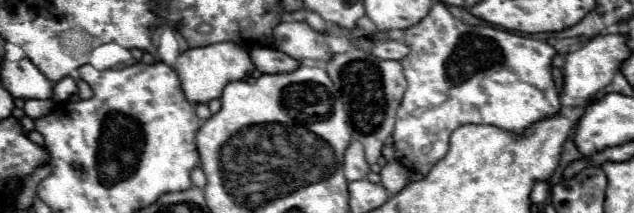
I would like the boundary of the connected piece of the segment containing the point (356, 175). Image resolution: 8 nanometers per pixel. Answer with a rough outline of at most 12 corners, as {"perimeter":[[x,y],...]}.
{"perimeter":[[352,141],[344,153],[348,181],[366,179],[370,167],[360,141]]}

